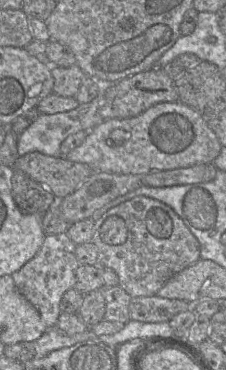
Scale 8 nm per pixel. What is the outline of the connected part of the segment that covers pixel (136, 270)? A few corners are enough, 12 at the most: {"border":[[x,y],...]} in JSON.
{"border":[[136,196],[94,223],[98,265],[131,298],[200,259],[166,204]]}

